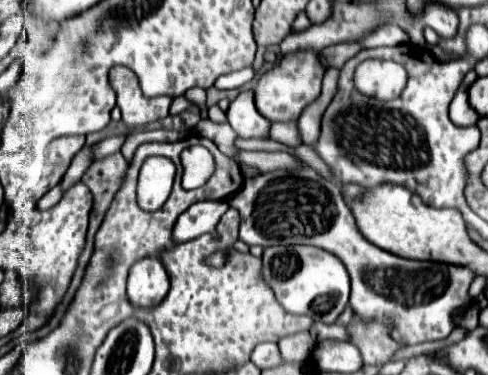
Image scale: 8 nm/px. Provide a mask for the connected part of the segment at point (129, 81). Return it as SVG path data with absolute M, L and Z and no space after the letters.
M114 65L110 69L110 85L116 91L118 105L122 107L124 123L152 123L158 119L154 115L154 97L144 97L138 85L138 77L128 67Z

